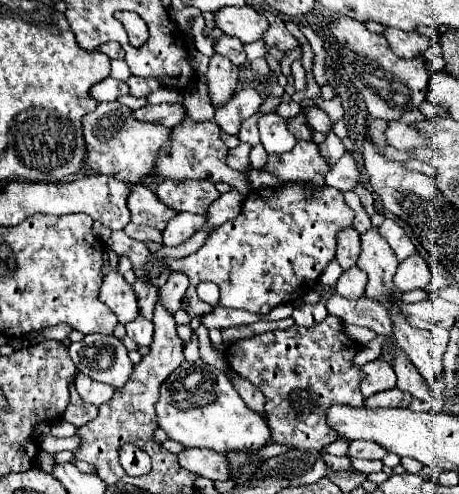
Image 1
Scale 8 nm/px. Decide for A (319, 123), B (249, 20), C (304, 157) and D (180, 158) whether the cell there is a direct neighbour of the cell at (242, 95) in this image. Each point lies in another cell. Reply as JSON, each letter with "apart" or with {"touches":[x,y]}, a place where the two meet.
{"A":"apart","B":"apart","C":"apart","D":{"touches":[218,125]}}

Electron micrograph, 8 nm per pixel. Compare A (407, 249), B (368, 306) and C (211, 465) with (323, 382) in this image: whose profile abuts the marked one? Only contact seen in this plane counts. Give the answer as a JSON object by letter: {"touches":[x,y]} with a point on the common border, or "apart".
{"A":"apart","B":{"touches":[337,316]},"C":"apart"}

